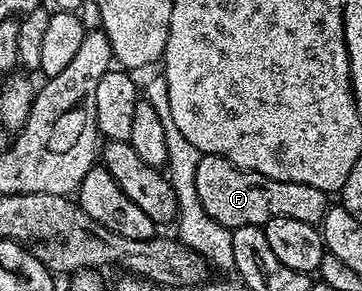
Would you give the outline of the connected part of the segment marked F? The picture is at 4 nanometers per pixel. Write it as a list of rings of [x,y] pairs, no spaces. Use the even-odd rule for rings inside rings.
[[[201,155],[194,182],[206,214],[210,214],[214,222],[230,229],[251,224],[262,226],[270,222],[270,218],[298,218],[298,222],[320,226],[323,225],[324,216],[330,207],[327,192],[314,186],[282,182],[278,178],[266,178],[257,172],[247,172],[221,156]]]

